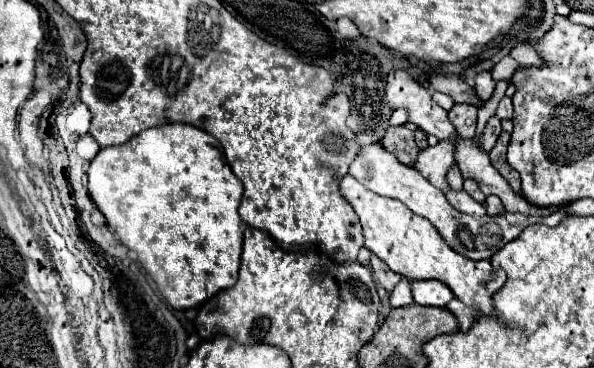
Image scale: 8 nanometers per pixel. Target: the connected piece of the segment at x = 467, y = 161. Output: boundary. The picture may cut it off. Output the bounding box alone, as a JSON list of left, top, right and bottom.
[455,139,565,217]

